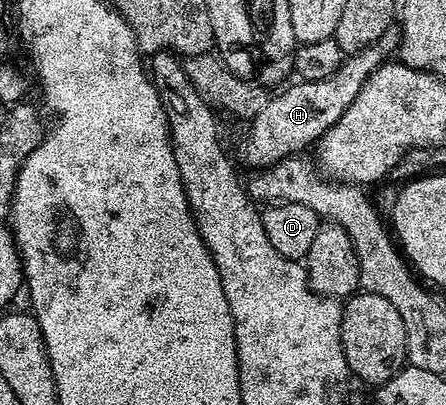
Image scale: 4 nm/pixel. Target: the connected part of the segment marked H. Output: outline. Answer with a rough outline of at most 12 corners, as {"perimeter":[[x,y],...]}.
{"perimeter":[[391,28],[327,80],[294,81],[248,123],[241,154],[274,166],[312,147],[401,44]]}

